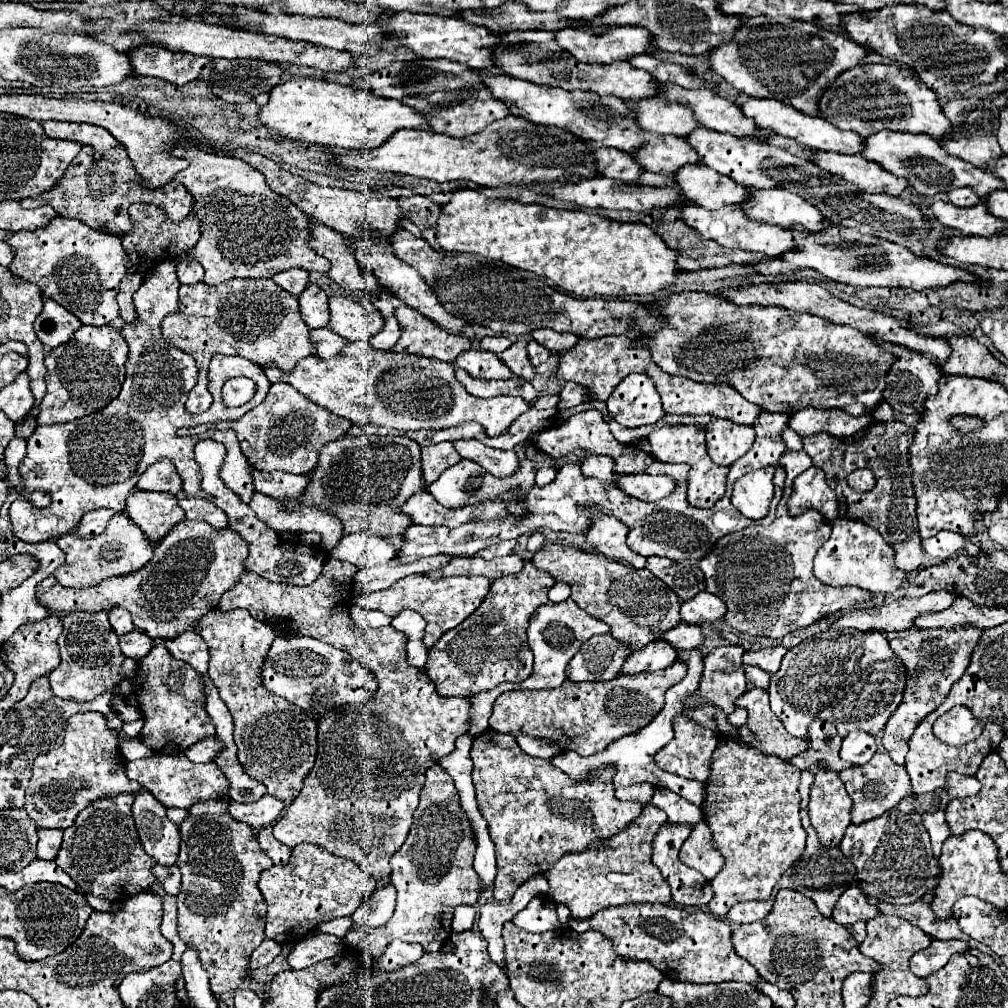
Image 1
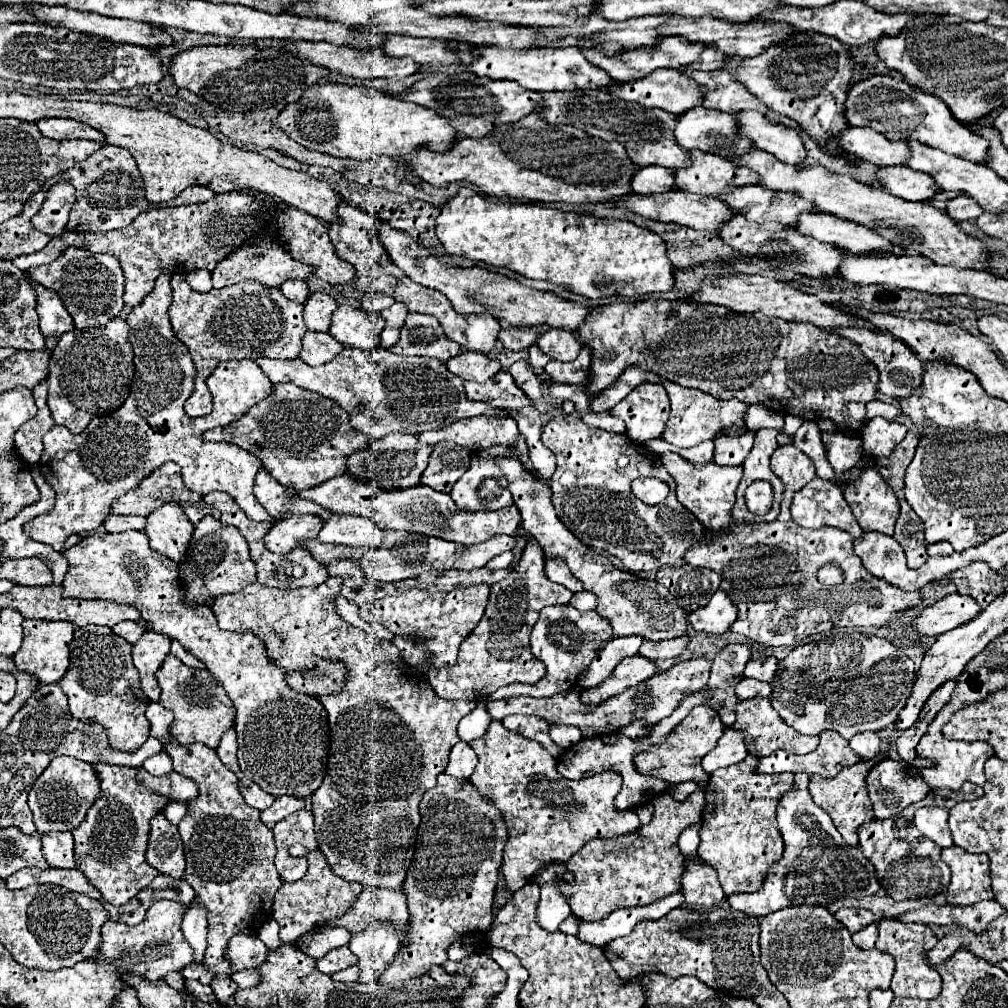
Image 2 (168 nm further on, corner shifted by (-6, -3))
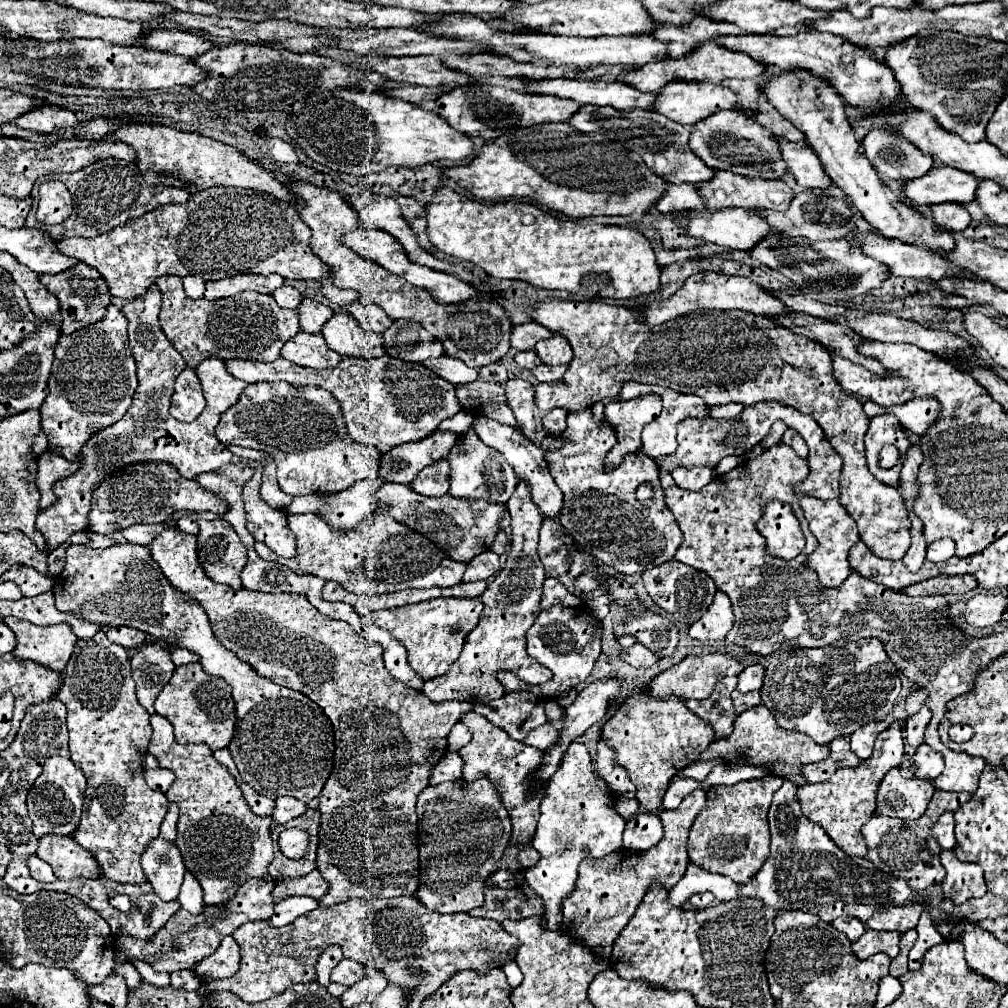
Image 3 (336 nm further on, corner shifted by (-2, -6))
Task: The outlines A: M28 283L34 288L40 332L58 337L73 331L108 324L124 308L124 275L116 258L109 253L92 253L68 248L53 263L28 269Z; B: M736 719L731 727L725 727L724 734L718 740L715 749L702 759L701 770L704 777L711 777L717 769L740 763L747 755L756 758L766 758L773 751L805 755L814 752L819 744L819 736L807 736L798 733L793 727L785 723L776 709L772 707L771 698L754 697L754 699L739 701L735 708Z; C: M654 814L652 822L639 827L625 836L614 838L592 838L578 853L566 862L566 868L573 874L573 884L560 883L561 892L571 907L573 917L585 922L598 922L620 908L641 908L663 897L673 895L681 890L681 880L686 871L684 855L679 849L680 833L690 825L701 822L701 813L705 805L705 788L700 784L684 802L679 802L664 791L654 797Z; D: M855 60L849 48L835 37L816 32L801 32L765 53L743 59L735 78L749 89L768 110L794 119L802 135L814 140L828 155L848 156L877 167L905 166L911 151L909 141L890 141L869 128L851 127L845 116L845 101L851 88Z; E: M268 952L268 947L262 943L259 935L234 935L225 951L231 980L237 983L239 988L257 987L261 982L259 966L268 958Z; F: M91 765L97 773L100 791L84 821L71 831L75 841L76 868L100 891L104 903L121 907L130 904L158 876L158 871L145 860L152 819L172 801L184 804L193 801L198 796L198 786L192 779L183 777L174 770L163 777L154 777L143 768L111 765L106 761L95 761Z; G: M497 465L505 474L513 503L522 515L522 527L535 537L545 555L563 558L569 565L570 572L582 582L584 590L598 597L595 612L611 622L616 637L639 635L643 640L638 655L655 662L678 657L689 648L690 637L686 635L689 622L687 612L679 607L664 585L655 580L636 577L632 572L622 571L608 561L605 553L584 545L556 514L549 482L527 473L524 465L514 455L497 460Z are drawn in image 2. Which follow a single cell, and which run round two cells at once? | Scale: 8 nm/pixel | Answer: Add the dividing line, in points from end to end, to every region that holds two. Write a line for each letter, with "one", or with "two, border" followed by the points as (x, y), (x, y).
A: two, border (27, 276), (51, 289), (59, 297), (75, 327)
B: two, border (731, 726), (743, 734), (742, 741), (749, 753)
C: one
D: two, border (850, 125), (835, 137), (838, 145), (848, 155)
E: two, border (258, 968), (242, 968), (231, 974)
F: two, border (138, 768), (136, 777), (144, 785), (163, 794), (170, 802)
G: two, border (686, 636), (682, 635), (663, 640), (643, 640)

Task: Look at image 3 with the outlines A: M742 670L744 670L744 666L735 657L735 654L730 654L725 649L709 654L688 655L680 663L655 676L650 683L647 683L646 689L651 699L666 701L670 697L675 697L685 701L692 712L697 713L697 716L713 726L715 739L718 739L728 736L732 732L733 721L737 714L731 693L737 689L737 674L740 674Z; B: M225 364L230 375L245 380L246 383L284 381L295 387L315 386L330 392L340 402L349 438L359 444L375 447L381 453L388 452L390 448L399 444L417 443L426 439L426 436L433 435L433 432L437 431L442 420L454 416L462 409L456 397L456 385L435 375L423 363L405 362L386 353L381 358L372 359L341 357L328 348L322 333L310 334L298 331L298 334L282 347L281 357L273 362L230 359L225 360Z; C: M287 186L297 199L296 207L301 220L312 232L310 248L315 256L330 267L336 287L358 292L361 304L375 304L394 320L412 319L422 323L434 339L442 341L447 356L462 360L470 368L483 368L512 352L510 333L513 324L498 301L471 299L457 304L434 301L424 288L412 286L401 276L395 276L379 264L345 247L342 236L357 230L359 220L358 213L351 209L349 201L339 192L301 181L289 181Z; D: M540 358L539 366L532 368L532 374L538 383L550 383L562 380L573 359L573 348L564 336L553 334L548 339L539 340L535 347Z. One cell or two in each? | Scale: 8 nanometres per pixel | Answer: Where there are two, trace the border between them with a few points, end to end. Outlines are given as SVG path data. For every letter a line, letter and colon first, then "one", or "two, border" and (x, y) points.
A: two, border (736, 675), (724, 675), (705, 698), (690, 698), (685, 701)
B: two, border (280, 357), (298, 365), (319, 369), (332, 367), (339, 362), (341, 357)
C: one
D: two, border (541, 363), (555, 365), (568, 365)

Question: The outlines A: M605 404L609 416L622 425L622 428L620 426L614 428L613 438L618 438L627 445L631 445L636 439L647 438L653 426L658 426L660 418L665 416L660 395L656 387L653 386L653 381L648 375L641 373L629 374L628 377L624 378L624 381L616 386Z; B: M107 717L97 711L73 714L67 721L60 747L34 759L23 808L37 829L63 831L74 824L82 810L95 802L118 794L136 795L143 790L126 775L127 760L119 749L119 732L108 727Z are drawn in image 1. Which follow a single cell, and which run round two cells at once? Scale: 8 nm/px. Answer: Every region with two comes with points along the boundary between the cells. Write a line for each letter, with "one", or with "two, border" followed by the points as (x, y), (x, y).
A: two, border (622, 426), (633, 427), (645, 424), (652, 426)
B: one

